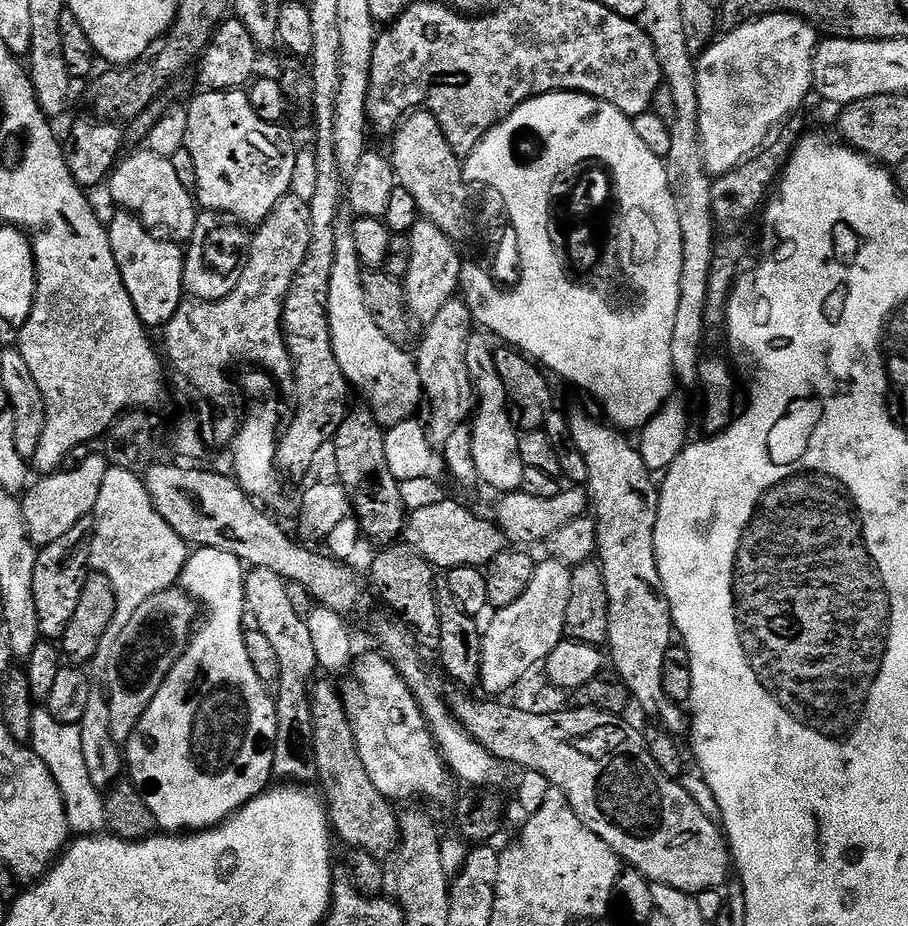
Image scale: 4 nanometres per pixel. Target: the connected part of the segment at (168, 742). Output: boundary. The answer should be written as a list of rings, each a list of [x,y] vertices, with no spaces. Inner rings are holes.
[[[197,547],[184,563],[184,573],[181,574],[179,583],[185,592],[196,601],[197,605],[202,606],[208,611],[209,620],[204,625],[201,623],[195,629],[194,635],[188,641],[188,648],[178,658],[174,670],[162,682],[162,690],[154,694],[154,702],[146,706],[146,714],[138,722],[134,734],[129,738],[126,745],[126,772],[130,777],[131,783],[139,788],[142,798],[146,798],[146,806],[150,806],[150,814],[154,814],[157,829],[163,830],[168,834],[191,834],[193,832],[203,832],[205,828],[214,828],[217,824],[223,824],[228,817],[233,816],[243,804],[249,804],[250,801],[259,796],[261,792],[269,787],[273,779],[272,767],[274,766],[275,739],[278,733],[278,722],[276,721],[275,706],[276,702],[273,693],[268,691],[268,687],[258,678],[254,671],[254,665],[250,662],[250,653],[246,651],[246,642],[244,634],[246,624],[243,624],[246,617],[246,605],[244,598],[244,579],[246,575],[245,565],[234,554],[226,554],[226,550],[217,548]]]

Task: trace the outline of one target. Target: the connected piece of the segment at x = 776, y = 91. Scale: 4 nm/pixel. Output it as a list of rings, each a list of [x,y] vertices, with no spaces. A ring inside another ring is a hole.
[[[790,12],[758,16],[723,34],[721,40],[713,39],[696,60],[700,153],[713,178],[756,155],[774,129],[795,113],[792,111],[808,92],[810,96],[812,59],[818,43],[818,29]]]

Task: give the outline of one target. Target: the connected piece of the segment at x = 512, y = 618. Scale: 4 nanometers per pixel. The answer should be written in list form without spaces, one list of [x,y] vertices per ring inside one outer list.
[[[544,558],[544,561],[541,559],[534,570],[534,578],[530,586],[526,586],[526,594],[522,594],[518,602],[505,608],[495,609],[491,613],[492,621],[489,622],[488,628],[486,624],[483,629],[484,641],[482,642],[482,666],[480,667],[479,687],[488,691],[485,693],[508,694],[534,662],[546,661],[554,648],[565,639],[564,623],[566,622],[566,605],[570,603],[571,581],[572,568],[569,565],[551,558]]]

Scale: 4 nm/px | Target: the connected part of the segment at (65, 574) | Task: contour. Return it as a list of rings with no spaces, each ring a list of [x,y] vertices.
[[[85,518],[72,527],[72,544],[65,543],[60,556],[56,556],[55,547],[44,546],[39,549],[34,566],[33,596],[34,609],[38,612],[38,630],[45,641],[56,642],[63,638],[66,626],[70,626],[70,618],[74,618],[78,598],[82,598],[82,586],[90,575],[88,555],[92,552],[93,531],[93,521]]]

